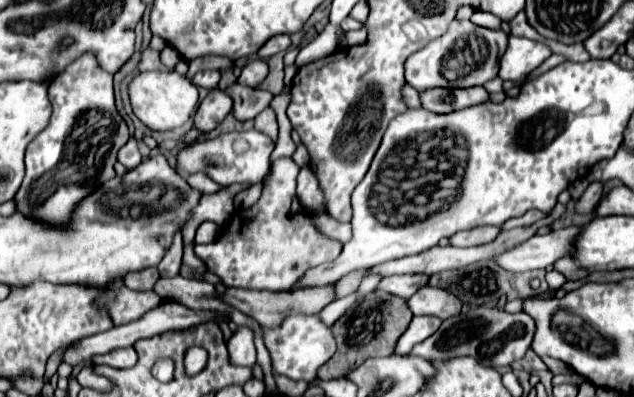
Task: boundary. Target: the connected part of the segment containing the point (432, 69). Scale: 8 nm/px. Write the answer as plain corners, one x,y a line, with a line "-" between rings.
454,20
448,32
438,40
432,40
426,48
414,52
406,60
406,82
418,92
432,88
472,88
496,78
500,44
508,44
508,36
502,30
488,30
472,24
470,20

